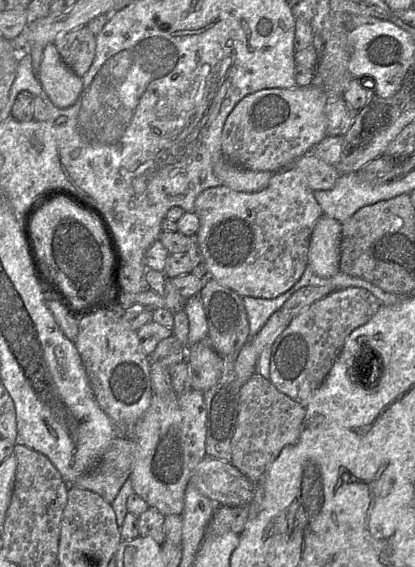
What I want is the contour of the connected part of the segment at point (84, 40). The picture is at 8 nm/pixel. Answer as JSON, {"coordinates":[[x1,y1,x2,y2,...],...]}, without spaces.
{"coordinates":[[86,25,58,36,53,44,63,62,77,76,85,75,96,51,96,35]]}

